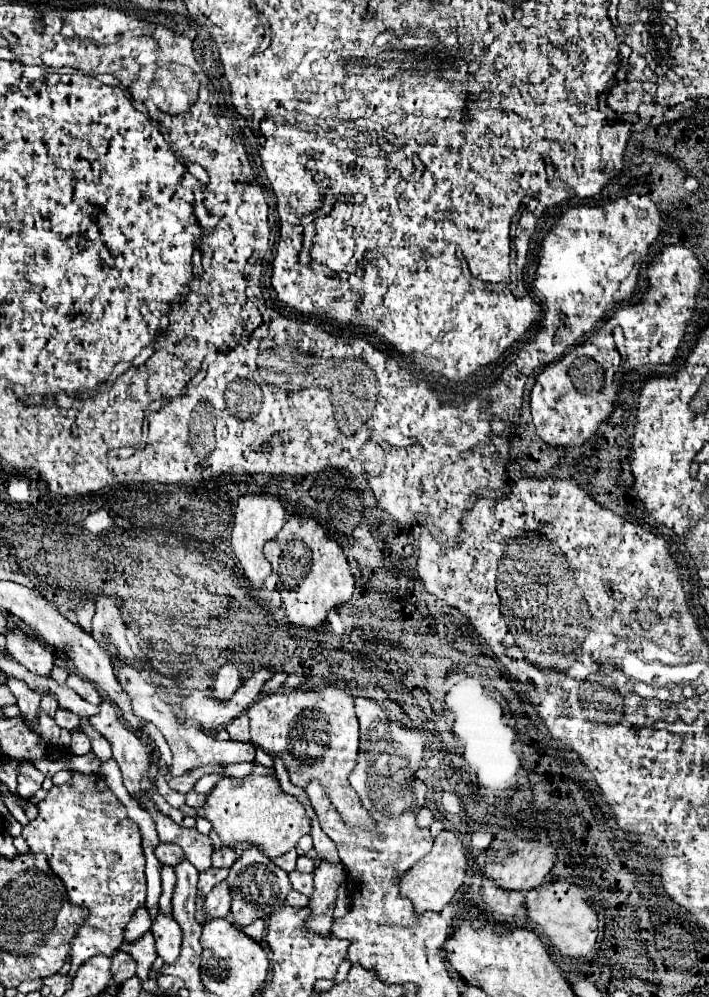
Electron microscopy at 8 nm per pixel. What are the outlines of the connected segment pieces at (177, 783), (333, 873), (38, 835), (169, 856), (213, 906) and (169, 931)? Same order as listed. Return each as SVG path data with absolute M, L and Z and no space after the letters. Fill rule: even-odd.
M213 763L203 765L203 767L195 767L193 771L187 771L181 777L171 777L169 787L179 793L189 793L193 789L193 785L197 783L197 779L201 779L203 775L211 775L211 773L223 775L223 771L225 771L225 765L213 765Z
M321 861L315 869L313 895L309 897L309 917L305 921L305 929L311 935L329 935L333 923L333 907L337 897L337 885L345 881L345 865L343 863L327 863Z
M75 771L71 783L51 787L47 797L37 805L39 815L35 821L29 821L29 825L23 827L21 837L29 843L33 853L45 853L49 867L53 873L63 881L69 903L83 907L89 911L89 915L79 925L73 941L71 941L71 971L69 975L75 977L77 969L95 955L107 955L111 957L117 947L123 943L121 935L125 929L125 923L131 919L131 915L145 903L145 855L141 847L141 833L137 823L133 823L125 815L125 807L121 807L121 801L107 789L101 777L97 775L83 775Z
M159 843L155 847L155 857L165 865L173 865L177 859L183 859L183 851L175 843Z
M219 883L219 885L205 897L205 905L203 905L205 921L217 919L217 917L227 917L227 913L229 913L229 903L231 903L229 887L227 887L227 883Z
M159 913L159 917L155 919L151 933L155 937L155 947L157 947L157 955L167 963L175 963L179 957L179 949L181 949L181 927L177 925L177 921L171 915L163 915Z

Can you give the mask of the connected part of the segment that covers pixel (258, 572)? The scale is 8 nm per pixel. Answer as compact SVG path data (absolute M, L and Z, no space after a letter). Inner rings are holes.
M245 495L237 501L234 513L233 533L231 533L231 547L237 562L243 569L243 574L255 589L264 585L264 580L271 574L272 567L263 557L263 547L267 541L275 539L281 527L285 525L283 505L275 497L267 495Z

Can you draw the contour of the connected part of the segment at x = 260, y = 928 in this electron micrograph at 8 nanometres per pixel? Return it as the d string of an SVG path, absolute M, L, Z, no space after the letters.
M257 919L255 923L247 925L247 927L241 927L243 933L249 933L249 937L253 937L255 941L263 941L263 935L265 935L265 919Z

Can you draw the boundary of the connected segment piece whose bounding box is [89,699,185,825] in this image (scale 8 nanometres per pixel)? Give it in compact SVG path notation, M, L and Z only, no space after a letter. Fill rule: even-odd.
M105 699L105 701L101 703L101 711L99 711L97 715L90 717L89 722L95 731L99 731L99 733L101 733L101 735L111 743L111 747L113 747L113 759L119 763L119 769L121 769L121 773L123 773L123 783L125 783L127 791L131 793L131 797L133 797L135 801L139 801L139 803L147 797L149 801L155 803L155 807L157 807L159 813L163 813L163 815L171 817L175 823L183 825L183 819L185 819L183 813L181 813L179 809L171 807L171 805L169 805L169 803L159 795L159 791L157 791L155 785L153 785L149 791L141 789L141 781L143 781L143 777L145 777L145 773L149 771L149 765L151 765L151 761L149 761L149 753L147 753L145 745L139 741L139 737L123 725L123 719L121 719L121 715L117 713L115 705L113 705L109 699Z

